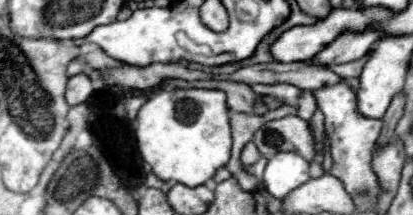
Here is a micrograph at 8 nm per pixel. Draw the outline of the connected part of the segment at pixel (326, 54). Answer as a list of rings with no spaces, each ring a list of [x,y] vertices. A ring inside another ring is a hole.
[[[365,30],[361,34],[351,34],[351,32],[341,34],[337,40],[327,44],[317,56],[313,56],[311,62],[327,68],[331,64],[343,64],[343,62],[359,60],[371,50],[371,46],[379,38],[381,38],[381,34],[377,30]]]

